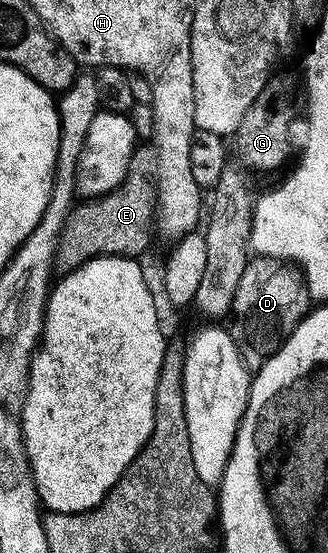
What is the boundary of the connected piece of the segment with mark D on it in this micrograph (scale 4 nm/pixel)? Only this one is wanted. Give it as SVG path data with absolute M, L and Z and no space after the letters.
M254 256L247 261L228 313L226 329L249 371L262 368L263 362L290 336L311 306L306 281L299 269L270 256Z

